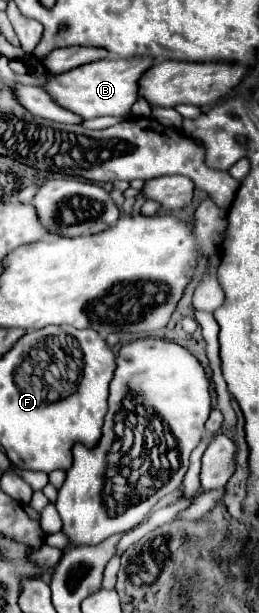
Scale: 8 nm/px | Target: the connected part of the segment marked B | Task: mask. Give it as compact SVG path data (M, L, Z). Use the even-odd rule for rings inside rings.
M106 58L94 64L84 64L64 74L52 76L44 90L52 94L58 104L80 114L82 118L96 116L124 116L130 112L130 106L138 100L140 76L154 64L150 58Z

